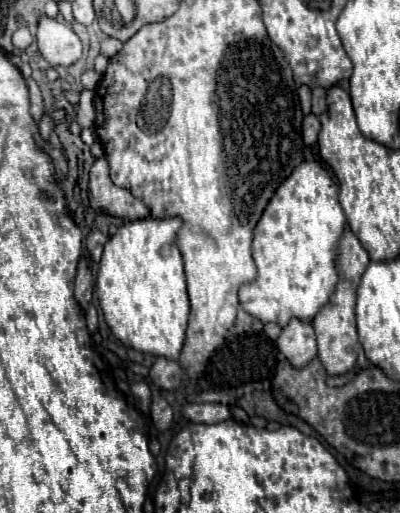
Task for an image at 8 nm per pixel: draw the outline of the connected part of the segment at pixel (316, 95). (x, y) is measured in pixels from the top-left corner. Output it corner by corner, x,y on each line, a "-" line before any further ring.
314,88
312,90
312,112
320,116
326,110
326,90
324,88

